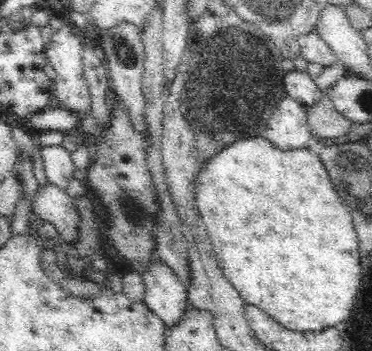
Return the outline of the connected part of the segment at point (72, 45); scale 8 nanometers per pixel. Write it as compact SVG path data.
M66 25L60 33L52 35L45 54L47 63L54 68L54 79L49 79L50 95L54 95L54 103L76 114L80 111L89 111L92 105L92 94L87 84L86 74L83 73L79 36L74 34L70 25Z

